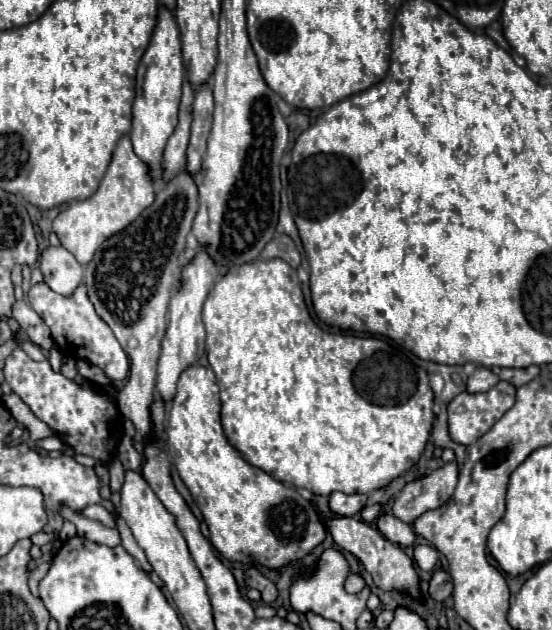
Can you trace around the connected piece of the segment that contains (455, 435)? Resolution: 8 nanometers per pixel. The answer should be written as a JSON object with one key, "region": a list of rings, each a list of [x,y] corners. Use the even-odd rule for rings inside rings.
{"region":[[[498,382],[490,392],[482,394],[468,394],[462,392],[458,394],[450,404],[448,404],[448,432],[450,438],[456,444],[470,446],[474,444],[480,436],[484,436],[494,422],[498,422],[506,410],[510,410],[516,402],[516,388],[510,382]]]}

